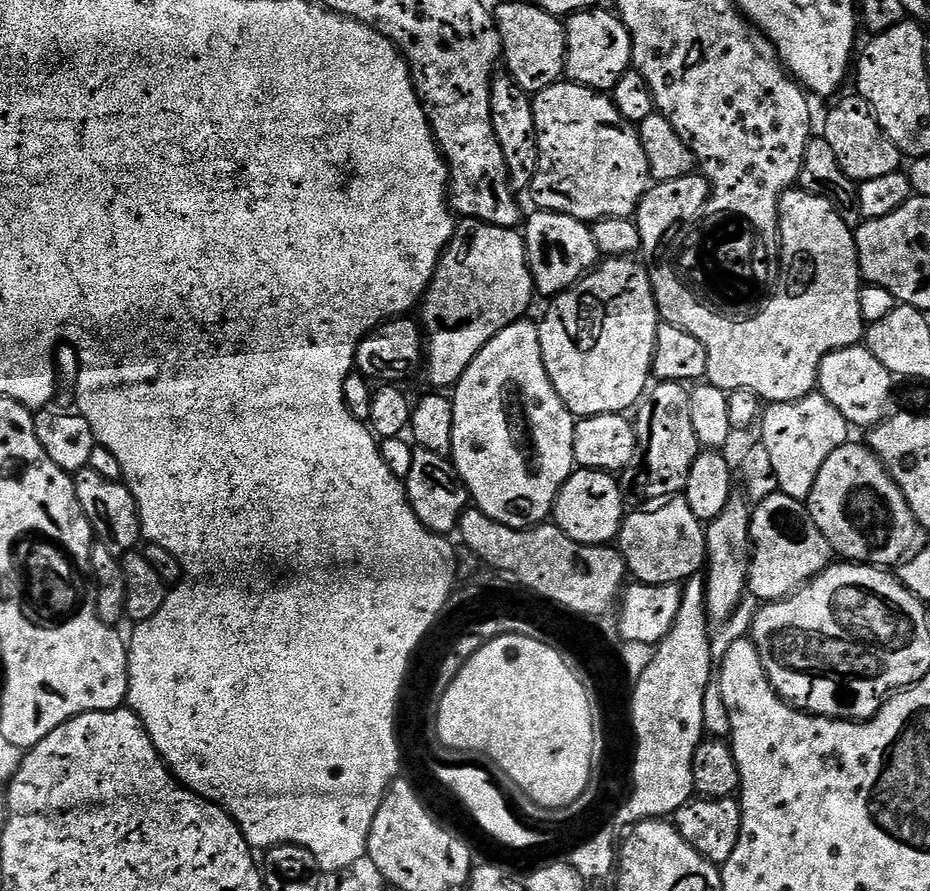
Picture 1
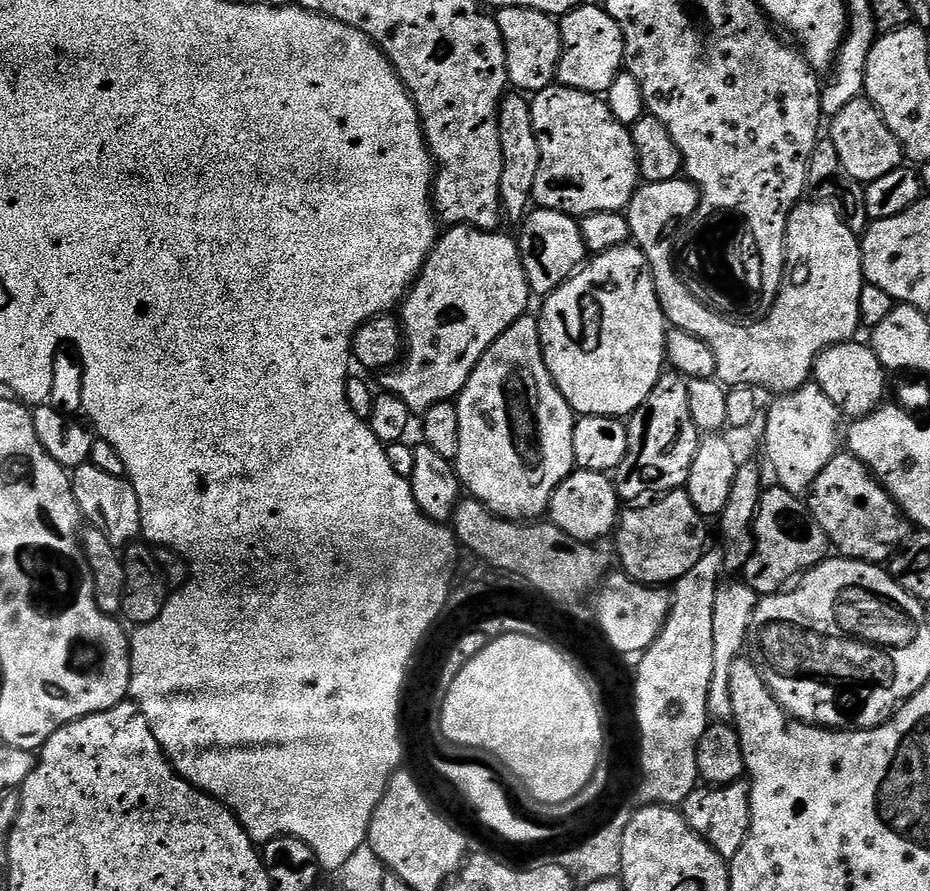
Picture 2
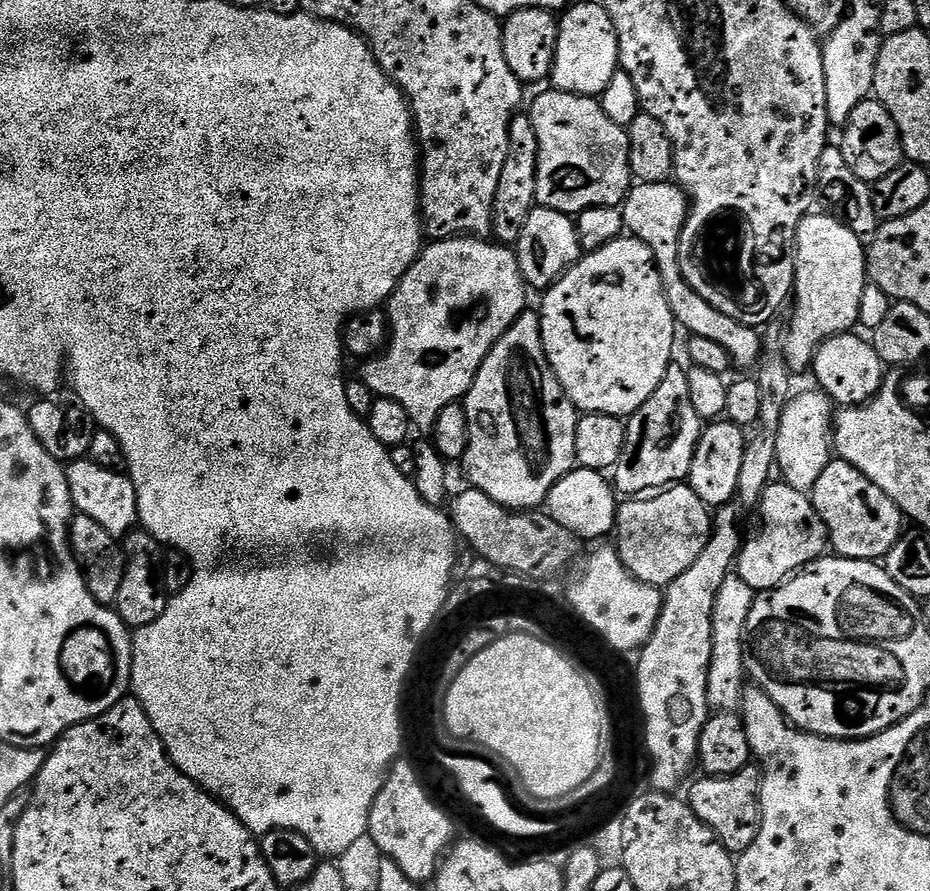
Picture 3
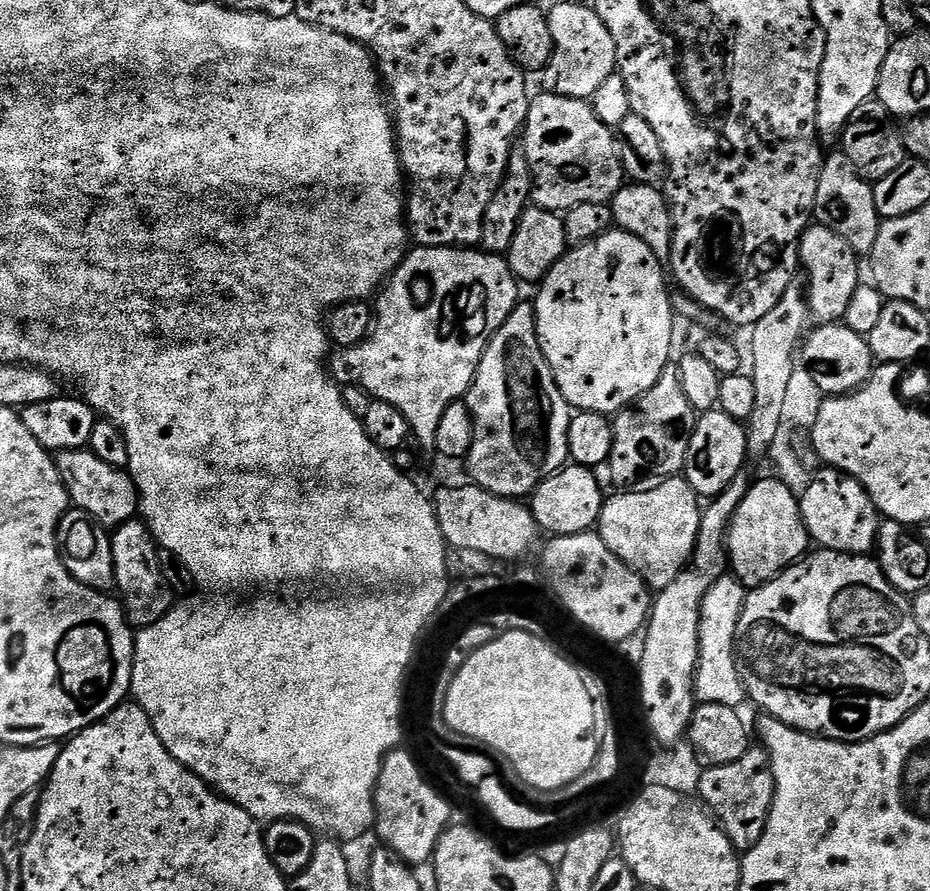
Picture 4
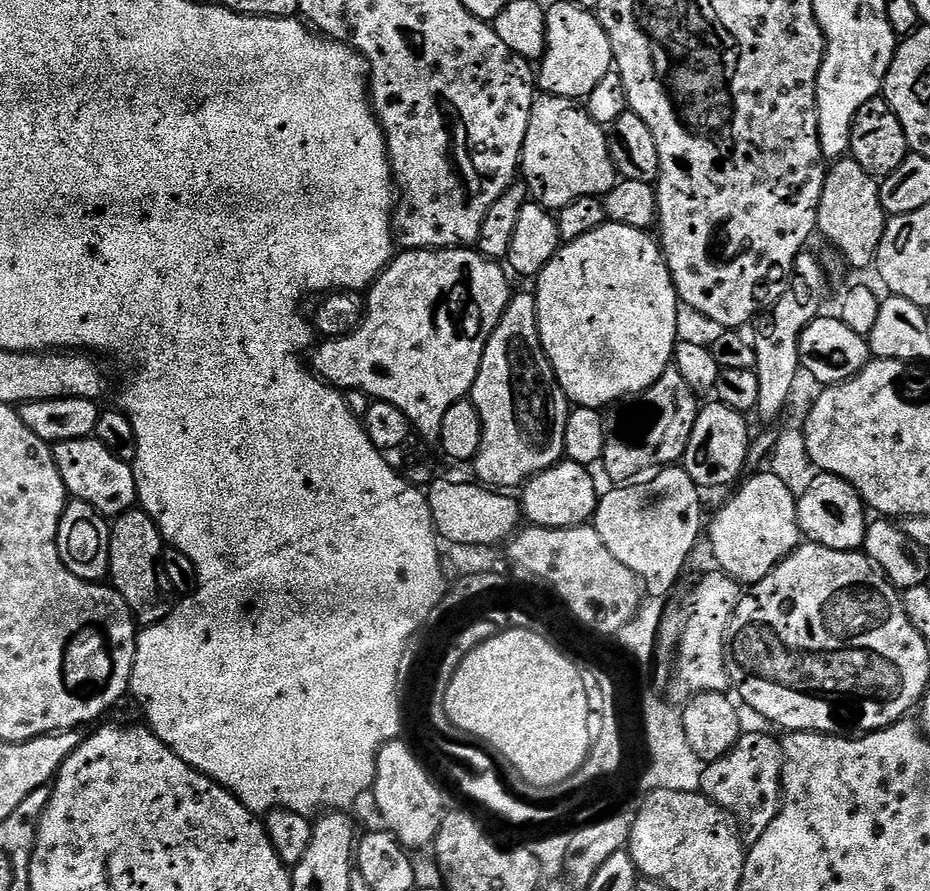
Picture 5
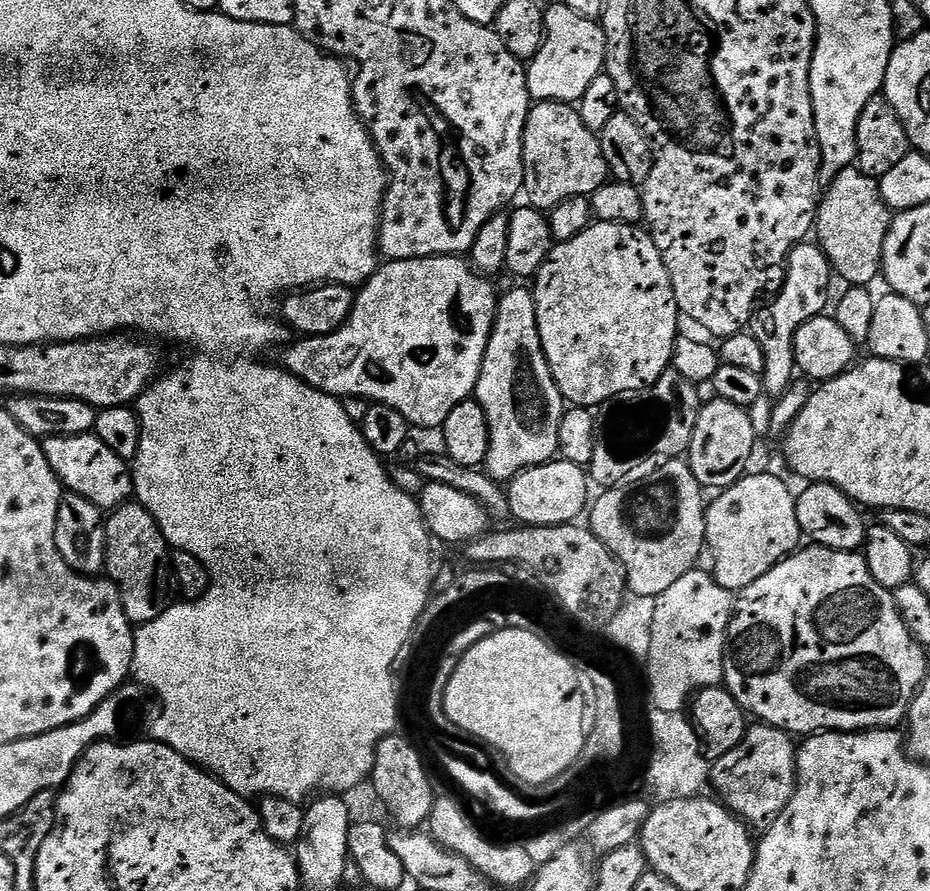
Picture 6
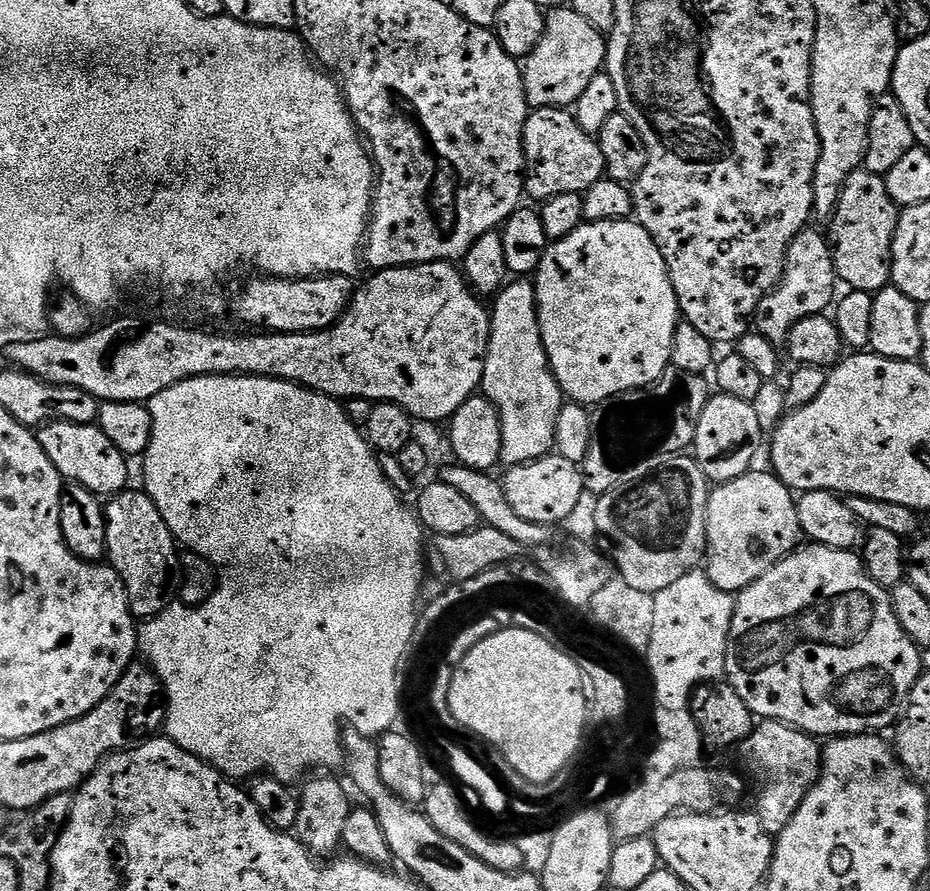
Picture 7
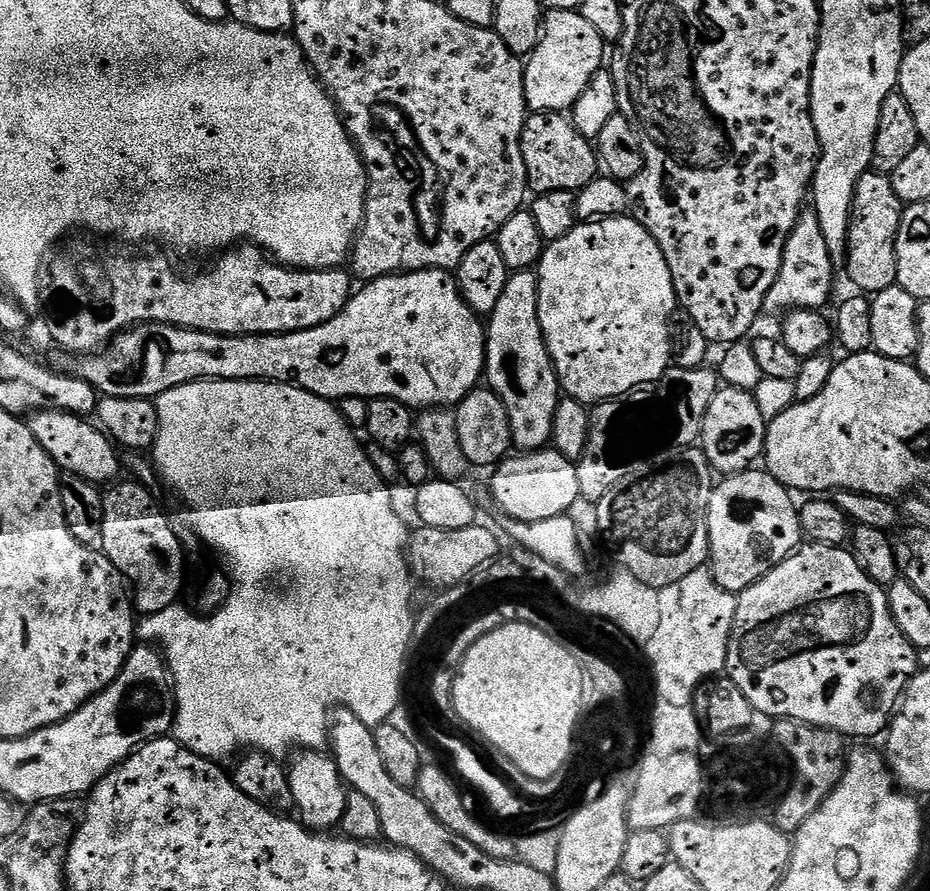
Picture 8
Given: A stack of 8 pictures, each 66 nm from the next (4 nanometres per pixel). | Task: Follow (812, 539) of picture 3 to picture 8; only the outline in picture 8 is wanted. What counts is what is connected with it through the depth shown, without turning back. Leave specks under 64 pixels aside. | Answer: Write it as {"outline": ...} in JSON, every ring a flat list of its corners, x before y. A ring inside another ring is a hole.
{"outline":[[749,470,747,472,738,472,735,476,724,476,721,484,718,483,713,487,710,498,708,499,708,555,710,557,710,571,712,577,718,582,718,586,722,586,727,592,735,592,737,594,744,591,754,582,758,582,763,576,769,572,771,568,775,568,777,564,783,562,786,557,792,555,802,544,802,533,800,530,800,513,798,504,795,504,793,493,785,488,783,484,772,477,766,470]]}

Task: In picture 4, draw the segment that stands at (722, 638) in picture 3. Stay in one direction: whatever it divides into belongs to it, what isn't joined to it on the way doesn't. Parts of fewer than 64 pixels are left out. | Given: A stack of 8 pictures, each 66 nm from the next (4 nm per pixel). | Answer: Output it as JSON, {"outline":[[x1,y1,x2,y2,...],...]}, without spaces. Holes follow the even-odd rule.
{"outline":[[725,574,714,582,705,594,701,604,700,663,696,666,696,699,701,704,740,708,745,703,745,677,736,654,736,631,744,609,745,595,744,585,732,574]]}

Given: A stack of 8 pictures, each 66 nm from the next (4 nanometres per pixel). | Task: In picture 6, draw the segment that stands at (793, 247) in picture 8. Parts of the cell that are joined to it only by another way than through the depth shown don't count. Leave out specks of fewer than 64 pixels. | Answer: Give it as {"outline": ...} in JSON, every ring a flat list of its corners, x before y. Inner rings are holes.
{"outline":[[816,242,797,244,788,255,788,267,784,277,784,286,771,301,772,332,760,336,760,345,766,354,764,367,764,391,769,397,780,396,792,384,792,375,797,375,794,338,796,332,810,318,821,315,828,304,828,287,834,281,834,269,828,260,828,254]]}

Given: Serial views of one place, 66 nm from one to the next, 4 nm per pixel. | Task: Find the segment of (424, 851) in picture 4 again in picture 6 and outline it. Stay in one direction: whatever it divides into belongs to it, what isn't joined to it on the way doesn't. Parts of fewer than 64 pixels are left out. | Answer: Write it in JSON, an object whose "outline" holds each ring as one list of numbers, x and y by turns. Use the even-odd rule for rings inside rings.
{"outline":[[401,734,385,736,380,747,379,763,372,767,370,784,376,787,382,803,388,807,388,812,404,830,416,830,427,825,428,815,432,812,434,795,432,784,428,781,428,772,424,769,424,760,420,752]]}

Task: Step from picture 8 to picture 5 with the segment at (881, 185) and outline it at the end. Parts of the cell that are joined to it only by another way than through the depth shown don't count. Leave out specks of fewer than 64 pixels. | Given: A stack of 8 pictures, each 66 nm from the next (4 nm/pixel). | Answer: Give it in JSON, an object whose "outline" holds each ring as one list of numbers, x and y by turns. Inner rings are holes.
{"outline":[[851,158,835,161,824,177,816,227,819,235,824,235,844,255,850,267,871,269,875,265,886,227,886,213,877,177,866,174,866,170,862,170,862,166]]}

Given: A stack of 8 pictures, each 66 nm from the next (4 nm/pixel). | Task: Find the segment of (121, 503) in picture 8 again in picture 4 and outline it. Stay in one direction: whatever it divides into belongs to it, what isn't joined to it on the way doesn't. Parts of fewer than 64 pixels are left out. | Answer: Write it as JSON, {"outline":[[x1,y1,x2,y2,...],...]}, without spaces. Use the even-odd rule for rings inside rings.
{"outline":[[133,518,121,524,111,533,112,553,116,566,116,588,120,592,119,599,124,606,124,614,128,617,133,629,154,626,172,609,174,593,170,582,166,582,164,560,161,549,152,532,143,519]]}

